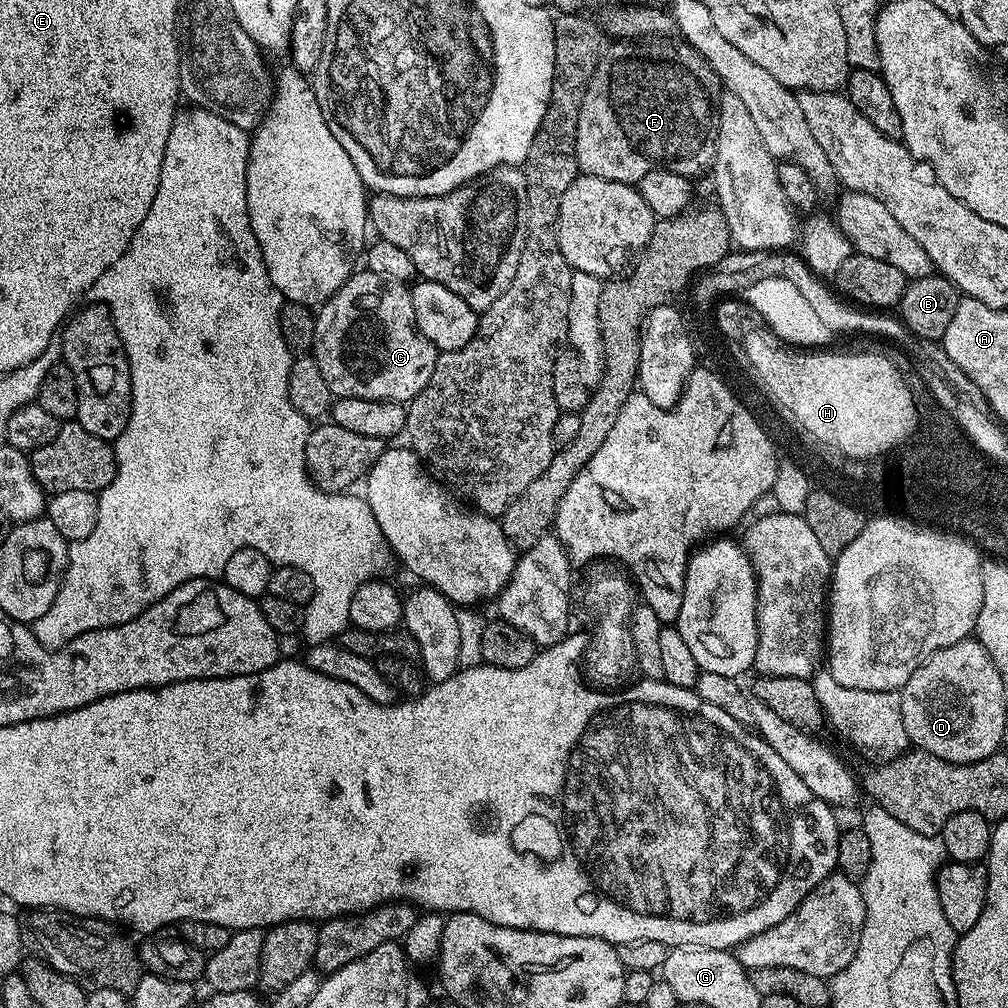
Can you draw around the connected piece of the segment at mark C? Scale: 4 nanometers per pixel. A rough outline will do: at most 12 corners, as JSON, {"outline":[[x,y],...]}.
{"outline":[[356,270],[319,305],[333,397],[410,402],[438,353],[411,291]]}

